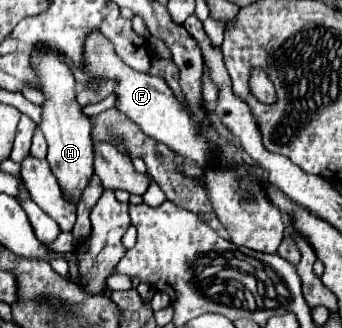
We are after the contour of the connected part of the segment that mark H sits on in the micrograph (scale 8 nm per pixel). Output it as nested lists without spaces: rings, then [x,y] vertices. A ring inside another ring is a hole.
[[[37,42],[31,46],[29,52],[31,58],[31,68],[37,74],[39,80],[39,90],[45,96],[41,104],[41,122],[39,128],[45,134],[49,154],[47,162],[51,166],[51,172],[55,174],[61,190],[69,198],[73,206],[81,202],[81,196],[85,188],[89,186],[93,178],[93,146],[91,146],[91,122],[85,118],[81,112],[81,106],[77,102],[77,92],[75,92],[75,78],[69,66],[61,60],[61,54],[51,46],[49,42]]]

